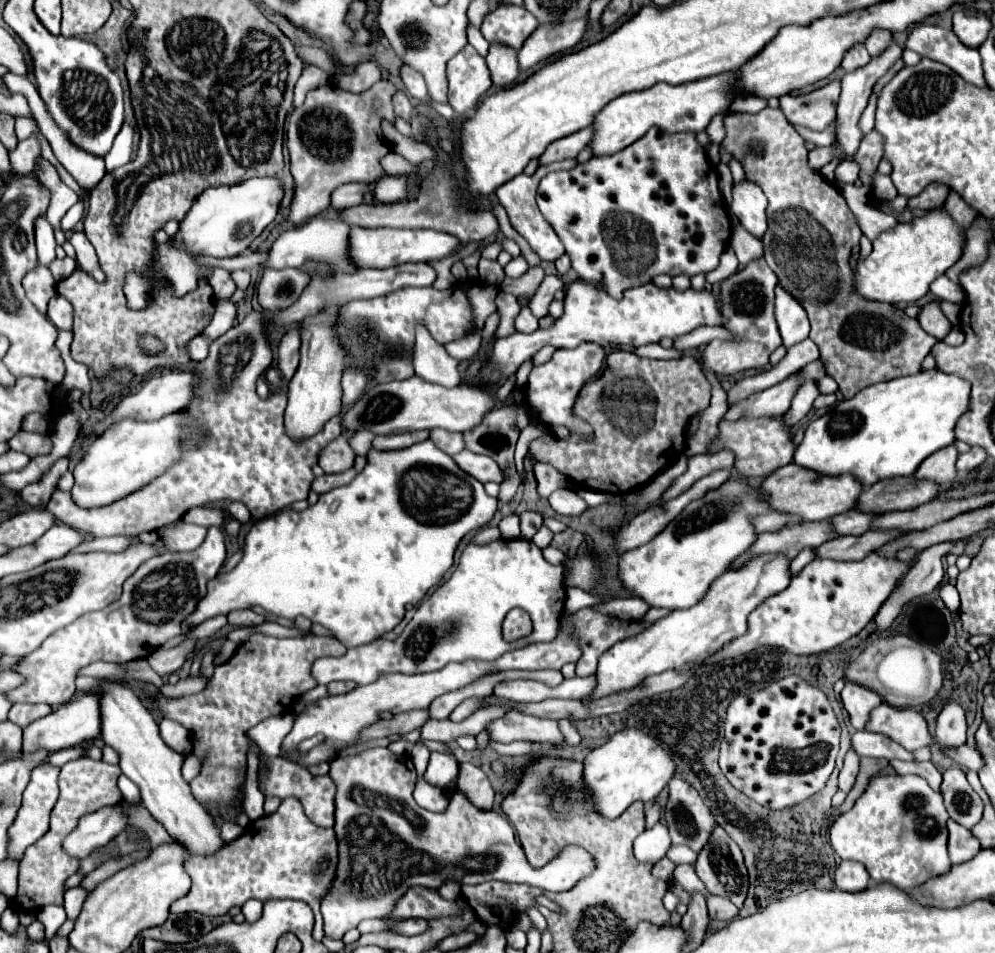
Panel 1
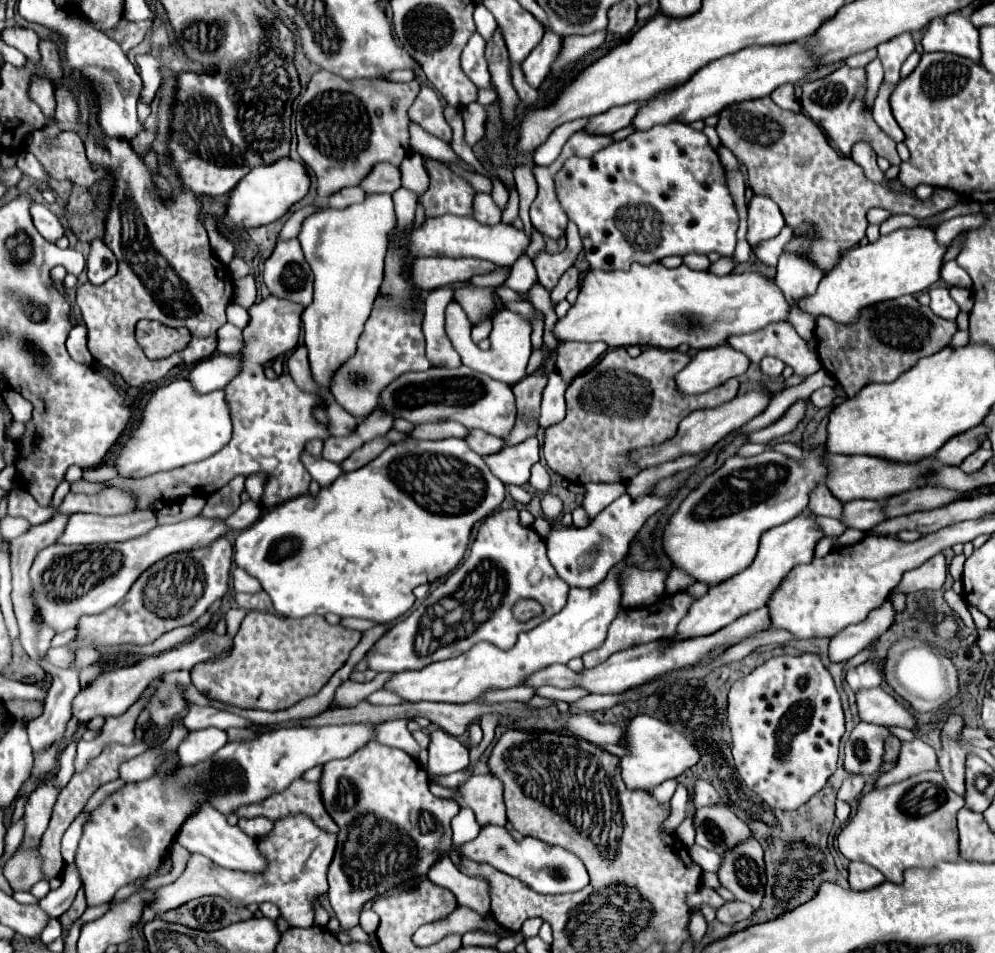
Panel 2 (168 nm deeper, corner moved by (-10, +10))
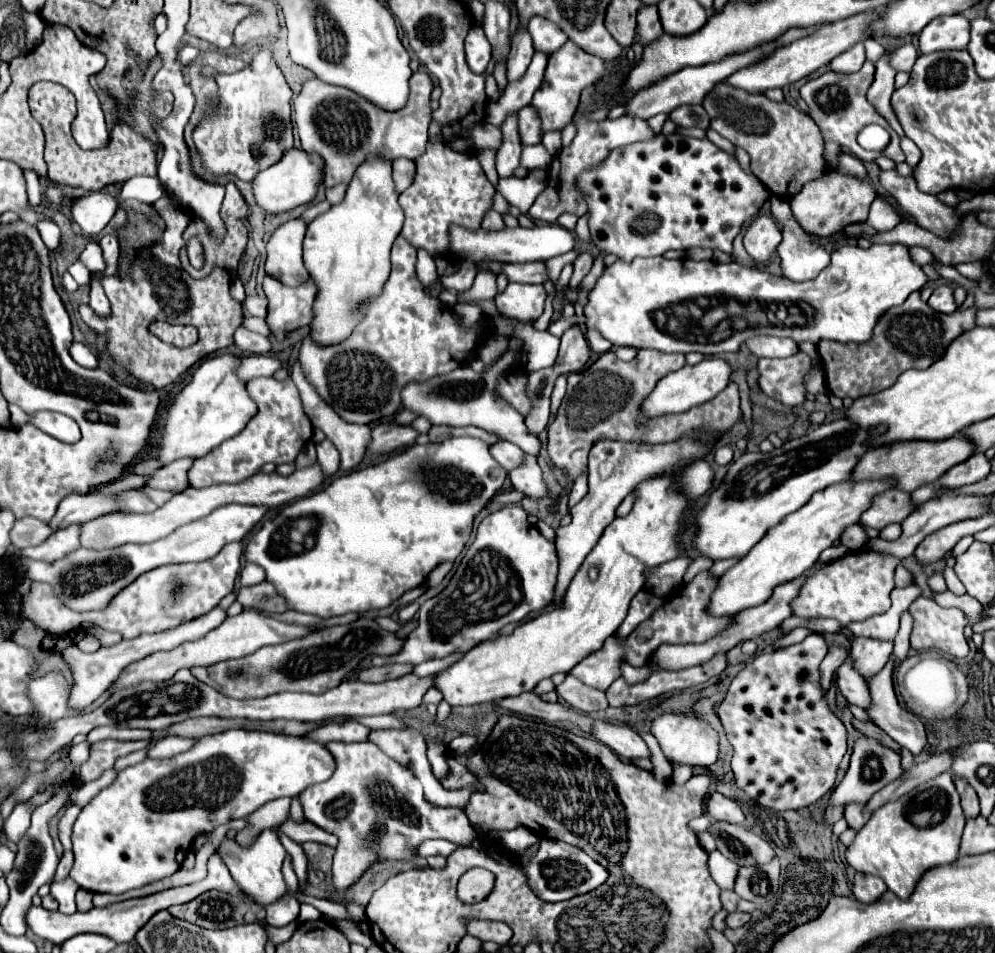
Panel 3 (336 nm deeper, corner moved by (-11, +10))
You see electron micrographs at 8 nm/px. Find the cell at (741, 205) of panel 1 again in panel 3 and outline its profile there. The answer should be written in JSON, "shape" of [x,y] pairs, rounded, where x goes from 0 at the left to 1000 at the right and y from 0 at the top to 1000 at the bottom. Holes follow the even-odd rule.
{"shape":[[[761,227],[747,248],[747,258],[751,267],[761,275],[771,275],[785,254],[785,241],[775,227]]]}

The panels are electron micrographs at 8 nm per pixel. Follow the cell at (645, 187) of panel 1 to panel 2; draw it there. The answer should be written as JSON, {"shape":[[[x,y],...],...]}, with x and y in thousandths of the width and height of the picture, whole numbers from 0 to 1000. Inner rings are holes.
{"shape":[[[683,128],[663,130],[663,134],[653,134],[651,139],[637,139],[623,149],[615,149],[611,155],[599,159],[595,166],[579,166],[579,164],[571,166],[565,174],[565,178],[559,183],[559,206],[563,210],[563,216],[569,222],[571,231],[575,231],[581,237],[583,250],[587,254],[589,273],[593,275],[593,281],[597,281],[597,283],[631,283],[633,277],[637,277],[637,275],[655,277],[655,275],[663,275],[669,269],[689,269],[693,264],[697,264],[697,267],[722,264],[724,269],[736,269],[738,260],[740,260],[742,225],[740,225],[740,216],[738,216],[734,201],[732,201],[730,178],[724,172],[724,166],[718,159],[718,155],[712,151],[710,141],[697,136],[691,130],[683,130]]]}

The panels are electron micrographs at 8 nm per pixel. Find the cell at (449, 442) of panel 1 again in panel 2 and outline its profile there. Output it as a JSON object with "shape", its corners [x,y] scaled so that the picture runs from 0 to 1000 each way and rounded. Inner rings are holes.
{"shape":[[[472,451],[466,462],[482,478],[496,476],[496,474],[501,474],[507,468],[507,462],[505,460],[494,458],[494,455],[488,455],[488,453],[482,453],[482,451]]]}

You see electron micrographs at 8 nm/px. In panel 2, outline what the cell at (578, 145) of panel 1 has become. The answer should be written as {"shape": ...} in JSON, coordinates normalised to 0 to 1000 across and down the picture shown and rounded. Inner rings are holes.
{"shape":[[[631,109],[631,111],[619,111],[607,120],[601,120],[593,124],[593,128],[587,132],[591,139],[601,139],[601,141],[615,141],[623,134],[629,134],[633,126],[637,124],[641,115],[641,109]]]}

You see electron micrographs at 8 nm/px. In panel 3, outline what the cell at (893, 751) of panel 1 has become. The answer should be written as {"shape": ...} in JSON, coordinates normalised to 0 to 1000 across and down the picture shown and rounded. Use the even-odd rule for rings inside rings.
{"shape":[[[865,772],[865,774],[859,779],[853,808],[851,808],[849,816],[843,821],[843,825],[835,831],[831,844],[837,844],[839,848],[847,848],[849,844],[857,844],[857,842],[859,842],[859,844],[869,844],[869,842],[875,839],[875,835],[877,835],[879,831],[883,831],[887,825],[891,825],[893,821],[906,816],[908,808],[906,808],[904,797],[906,797],[904,791],[897,789],[895,785],[889,785],[889,783],[885,783],[883,779]]]}

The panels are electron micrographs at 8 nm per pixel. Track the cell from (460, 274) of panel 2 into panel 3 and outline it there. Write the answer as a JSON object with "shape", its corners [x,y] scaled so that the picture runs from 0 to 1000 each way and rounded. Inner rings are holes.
{"shape":[[[534,275],[534,277],[508,277],[506,285],[510,288],[512,296],[528,296],[528,298],[546,298],[552,294],[548,275]]]}

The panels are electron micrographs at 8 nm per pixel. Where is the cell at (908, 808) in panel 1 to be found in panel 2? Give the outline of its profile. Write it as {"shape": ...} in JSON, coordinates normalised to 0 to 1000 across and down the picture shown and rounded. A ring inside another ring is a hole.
{"shape":[[[927,810],[923,814],[915,814],[903,823],[894,823],[888,827],[878,827],[862,839],[860,854],[852,860],[852,865],[842,875],[842,890],[852,902],[864,902],[882,911],[890,923],[907,925],[907,915],[919,909],[941,909],[943,905],[957,905],[965,900],[965,884],[961,869],[961,852],[969,846],[967,835],[957,831],[949,818],[949,814],[941,810]]]}

